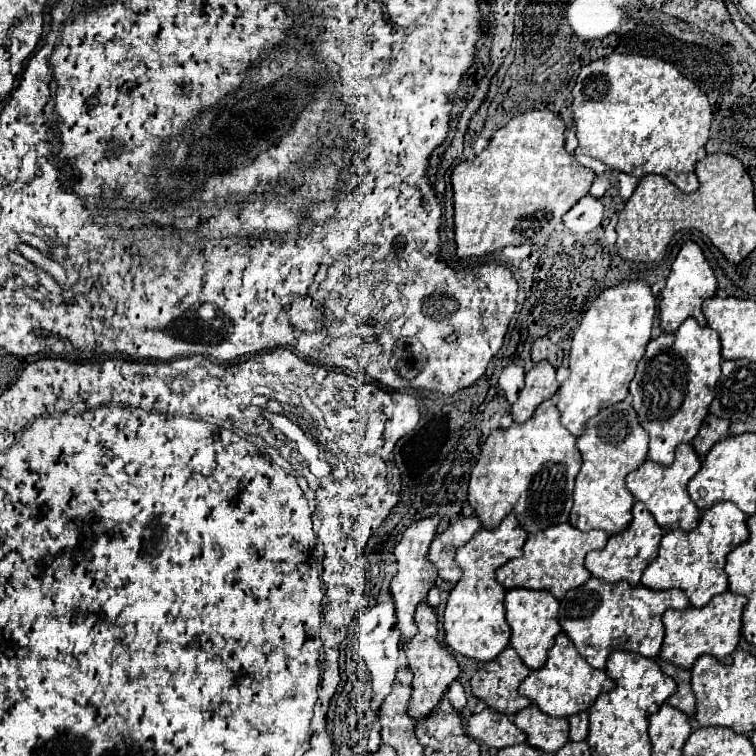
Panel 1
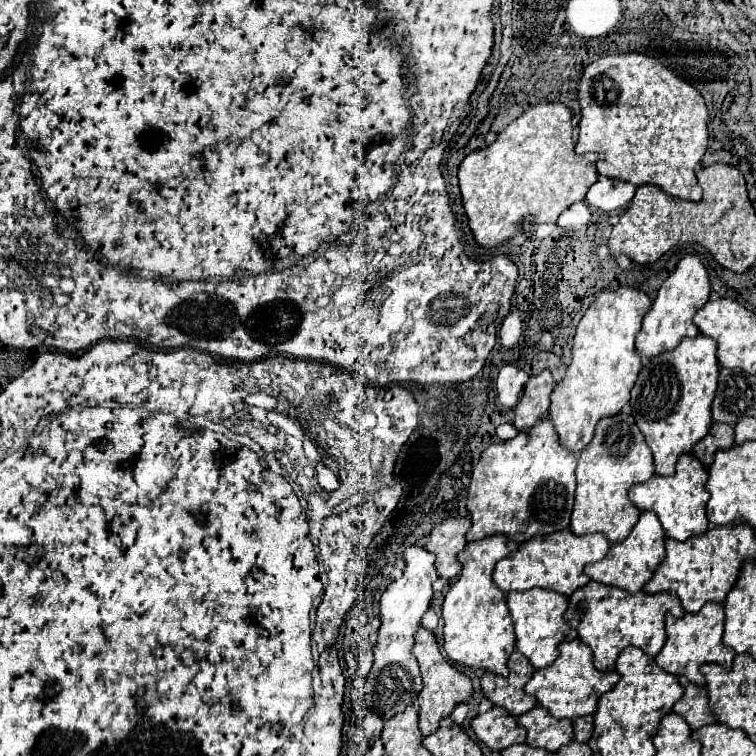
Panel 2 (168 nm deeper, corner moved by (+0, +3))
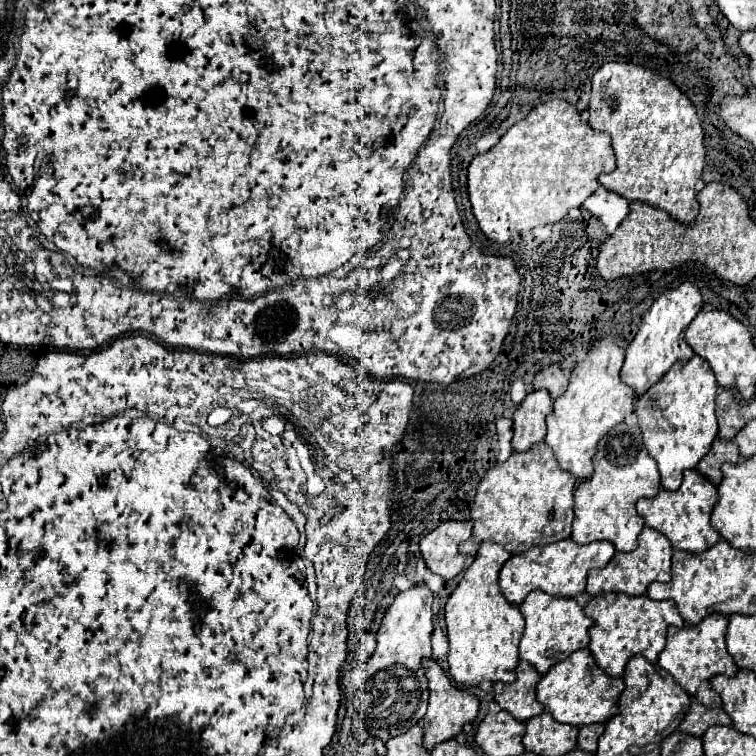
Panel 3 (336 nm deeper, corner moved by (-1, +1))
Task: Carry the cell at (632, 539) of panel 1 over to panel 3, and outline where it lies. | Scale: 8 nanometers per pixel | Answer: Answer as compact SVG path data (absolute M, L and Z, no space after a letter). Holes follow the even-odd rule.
M645 526L643 532L639 534L637 550L627 552L627 554L617 552L603 570L591 570L591 574L587 576L585 592L591 598L605 594L605 592L625 592L631 596L643 596L651 582L655 582L655 580L669 582L671 580L671 556L673 556L671 542L657 530L651 530L649 526Z

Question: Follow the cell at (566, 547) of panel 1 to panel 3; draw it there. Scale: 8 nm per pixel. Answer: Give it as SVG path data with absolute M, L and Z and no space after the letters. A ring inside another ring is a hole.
M569 538L547 546L535 546L523 554L509 558L509 562L501 568L499 586L507 602L515 606L523 604L523 600L531 590L543 590L559 598L573 598L585 590L587 572L591 568L605 568L607 562L613 558L613 554L615 554L615 546L611 546L611 542L605 540L581 546Z

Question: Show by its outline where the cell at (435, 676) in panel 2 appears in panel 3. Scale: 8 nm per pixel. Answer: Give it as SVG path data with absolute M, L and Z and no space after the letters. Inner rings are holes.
M435 660L423 662L423 668L429 680L429 708L423 718L423 732L425 732L425 748L431 752L439 742L447 742L455 738L457 734L461 734L467 722L475 720L479 710L479 700L473 694L459 690Z

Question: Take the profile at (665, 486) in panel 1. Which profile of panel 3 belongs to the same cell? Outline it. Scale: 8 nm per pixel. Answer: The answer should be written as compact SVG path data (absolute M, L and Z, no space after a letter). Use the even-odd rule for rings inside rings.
M687 470L687 474L683 474L683 484L677 492L661 488L655 498L639 500L637 512L645 518L645 524L649 528L655 528L661 534L665 534L671 540L675 550L701 554L721 540L719 534L709 524L709 516L717 500L719 500L717 486L707 482L707 478L703 478L697 470Z

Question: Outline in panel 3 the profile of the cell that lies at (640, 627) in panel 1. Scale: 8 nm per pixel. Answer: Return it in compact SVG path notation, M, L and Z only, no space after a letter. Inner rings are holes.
M619 592L601 594L599 598L591 598L585 606L585 614L595 620L591 628L589 650L597 662L597 666L611 678L623 676L625 664L631 656L643 656L651 664L657 664L657 656L665 648L665 636L669 626L685 626L683 618L677 612L675 602L661 600L655 602L647 596L629 596Z

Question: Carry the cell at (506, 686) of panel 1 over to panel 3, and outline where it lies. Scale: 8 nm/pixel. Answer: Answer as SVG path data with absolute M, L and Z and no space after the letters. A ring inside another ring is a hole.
M521 660L517 666L517 680L513 684L497 682L493 686L495 702L521 722L539 716L543 712L543 704L539 704L535 698L535 686L539 678L541 678L539 672L529 662Z

